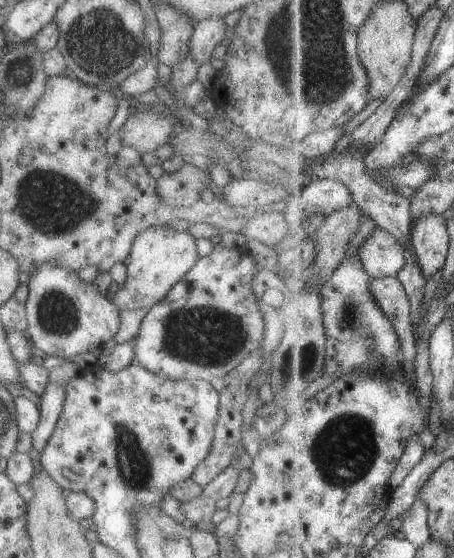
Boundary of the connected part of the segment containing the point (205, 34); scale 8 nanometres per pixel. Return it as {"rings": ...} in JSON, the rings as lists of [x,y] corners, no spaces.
{"rings":[[[218,16],[193,24],[187,55],[199,65],[210,62],[212,49],[224,38],[224,27],[224,19]]]}

